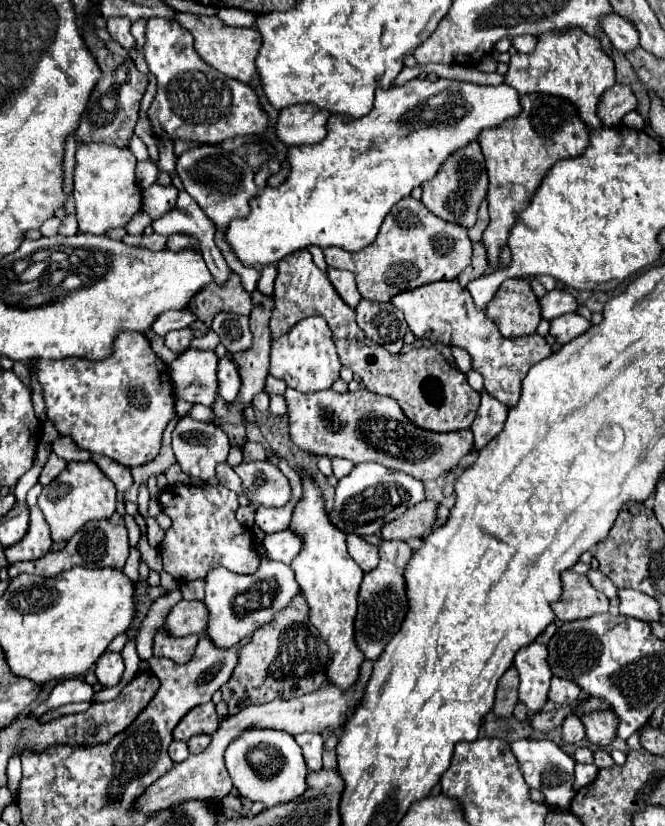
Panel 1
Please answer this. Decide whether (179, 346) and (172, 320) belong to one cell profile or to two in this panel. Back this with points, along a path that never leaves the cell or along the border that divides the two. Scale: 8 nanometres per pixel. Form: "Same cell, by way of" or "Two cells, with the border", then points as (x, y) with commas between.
Two cells, with the border (164, 337), (166, 336), (166, 334), (168, 334), (168, 332), (171, 332), (172, 330), (181, 330), (189, 327)

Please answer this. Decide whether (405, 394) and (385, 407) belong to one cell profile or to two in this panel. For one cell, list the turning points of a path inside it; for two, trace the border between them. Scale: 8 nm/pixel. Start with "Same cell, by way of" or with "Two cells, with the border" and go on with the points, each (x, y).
Two cells, with the border (362, 388), (376, 394), (395, 398), (402, 412), (408, 417), (408, 420), (411, 420), (412, 424), (424, 430), (446, 433), (471, 429)

